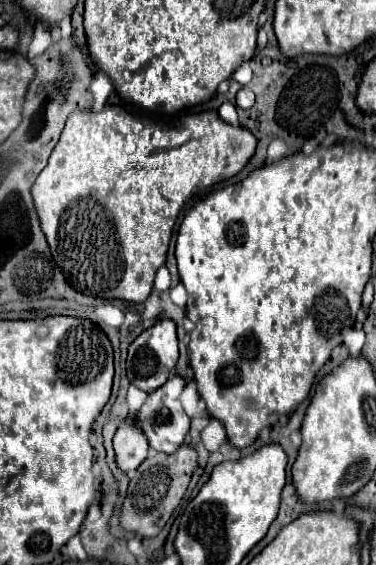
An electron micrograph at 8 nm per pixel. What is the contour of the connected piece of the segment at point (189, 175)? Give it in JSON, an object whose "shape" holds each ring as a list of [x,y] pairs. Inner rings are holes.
{"shape":[[[106,104],[100,112],[94,112],[94,110],[72,112],[66,120],[66,128],[64,128],[56,148],[52,150],[52,156],[48,158],[48,166],[40,172],[40,176],[36,178],[36,182],[32,186],[32,198],[34,198],[36,210],[38,210],[38,216],[42,222],[42,232],[46,234],[46,240],[50,244],[56,266],[66,276],[70,286],[74,286],[82,294],[90,294],[90,296],[98,296],[98,298],[120,298],[120,300],[128,300],[128,302],[144,302],[152,292],[156,270],[166,262],[172,226],[176,224],[178,212],[182,210],[186,200],[190,196],[202,192],[204,188],[210,188],[212,184],[218,184],[226,178],[236,176],[246,166],[246,162],[250,160],[254,150],[256,150],[254,134],[244,126],[232,126],[232,124],[224,122],[216,110],[206,110],[206,112],[198,112],[198,114],[174,114],[170,118],[160,118],[160,120],[148,118],[148,116],[134,116],[128,110],[124,110],[120,106],[110,106],[110,104]]]}

